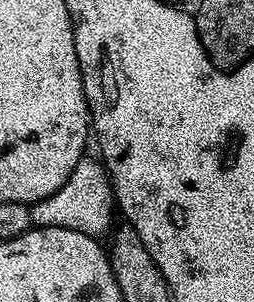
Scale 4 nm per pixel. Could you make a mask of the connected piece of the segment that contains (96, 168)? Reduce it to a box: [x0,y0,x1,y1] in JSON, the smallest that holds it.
[30,156,116,239]

